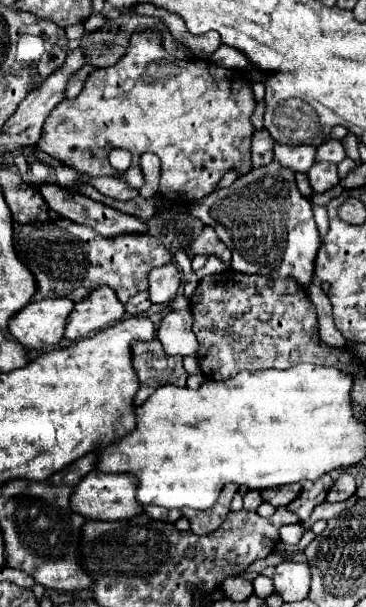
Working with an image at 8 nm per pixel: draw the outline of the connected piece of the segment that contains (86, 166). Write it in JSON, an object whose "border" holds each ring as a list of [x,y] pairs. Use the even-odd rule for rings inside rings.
{"border":[[[157,29],[145,31],[151,33],[137,31],[131,37],[129,53],[125,53],[125,57],[117,61],[117,65],[91,71],[83,91],[73,101],[61,101],[61,105],[53,109],[43,125],[37,149],[45,151],[53,159],[79,173],[85,173],[89,177],[115,175],[133,189],[139,189],[143,185],[139,157],[149,151],[161,159],[163,195],[169,201],[199,201],[217,187],[219,179],[229,169],[237,169],[239,175],[245,175],[251,169],[253,125],[249,117],[255,109],[251,85],[239,71],[217,65],[211,67],[211,63],[207,61],[179,61],[171,55],[163,55],[161,33],[157,33]],[[113,149],[127,149],[133,155],[133,163],[127,171],[117,173],[107,161]]]}

